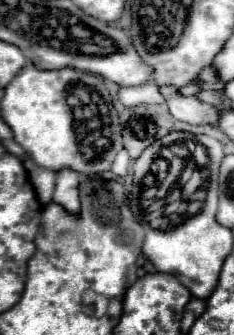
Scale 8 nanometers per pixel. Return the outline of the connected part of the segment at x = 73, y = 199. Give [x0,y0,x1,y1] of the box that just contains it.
[54,168,80,212]

